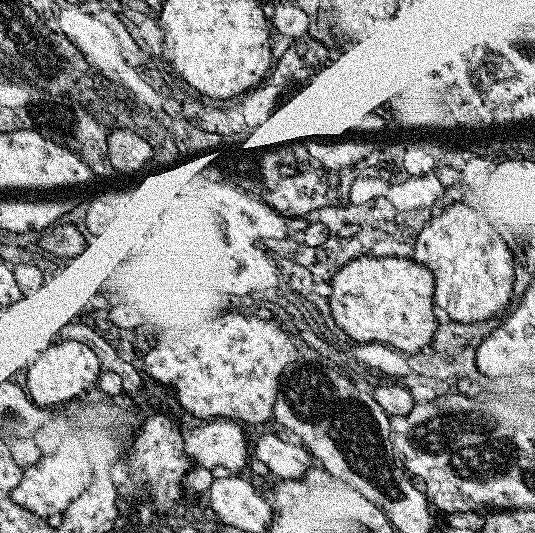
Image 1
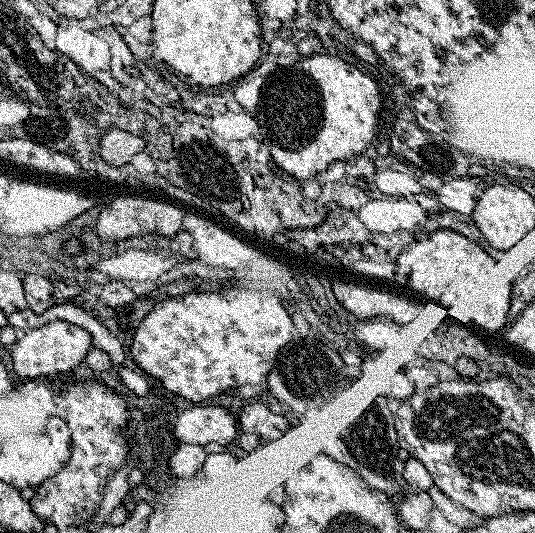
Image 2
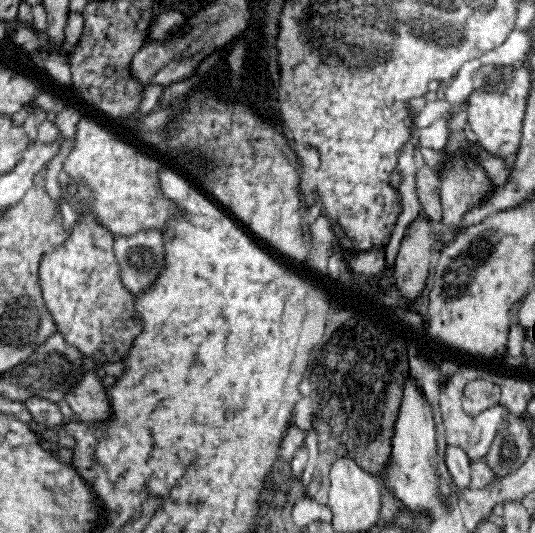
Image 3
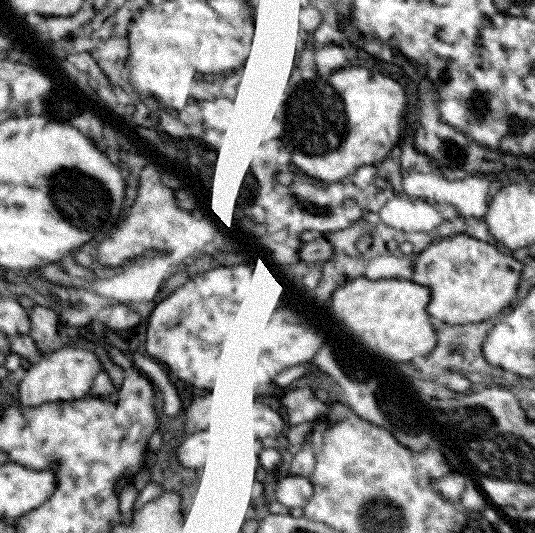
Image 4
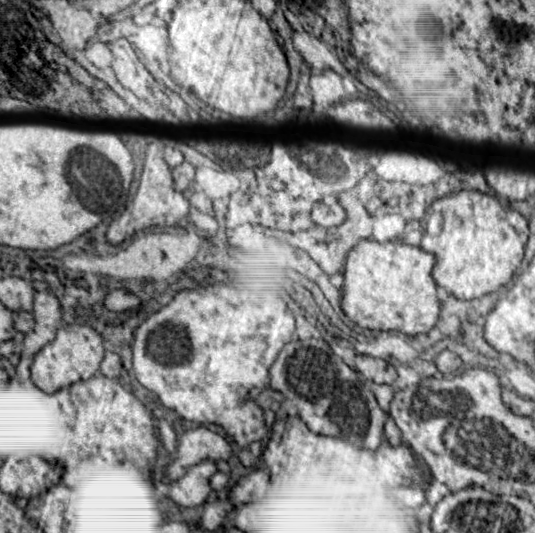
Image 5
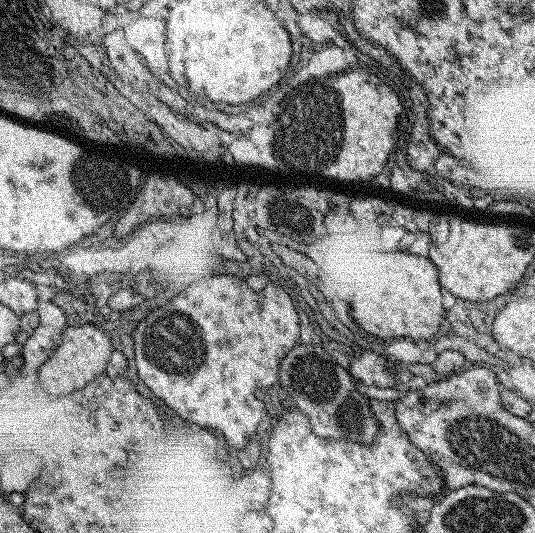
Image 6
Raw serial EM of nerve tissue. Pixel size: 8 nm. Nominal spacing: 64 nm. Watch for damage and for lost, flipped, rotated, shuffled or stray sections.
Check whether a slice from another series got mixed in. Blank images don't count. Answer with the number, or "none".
3

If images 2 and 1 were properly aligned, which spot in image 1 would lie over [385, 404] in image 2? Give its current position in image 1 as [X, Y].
[382, 415]

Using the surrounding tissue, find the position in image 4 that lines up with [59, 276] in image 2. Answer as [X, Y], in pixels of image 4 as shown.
[62, 305]

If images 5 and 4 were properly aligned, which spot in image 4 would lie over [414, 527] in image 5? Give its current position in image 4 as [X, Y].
[462, 517]

